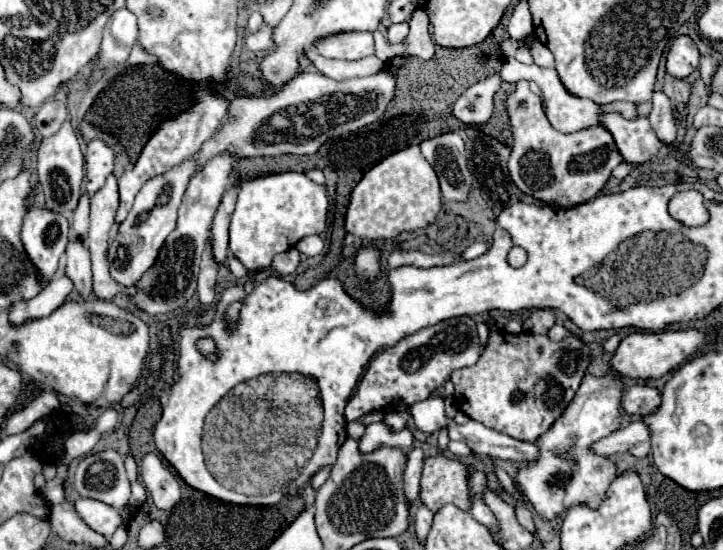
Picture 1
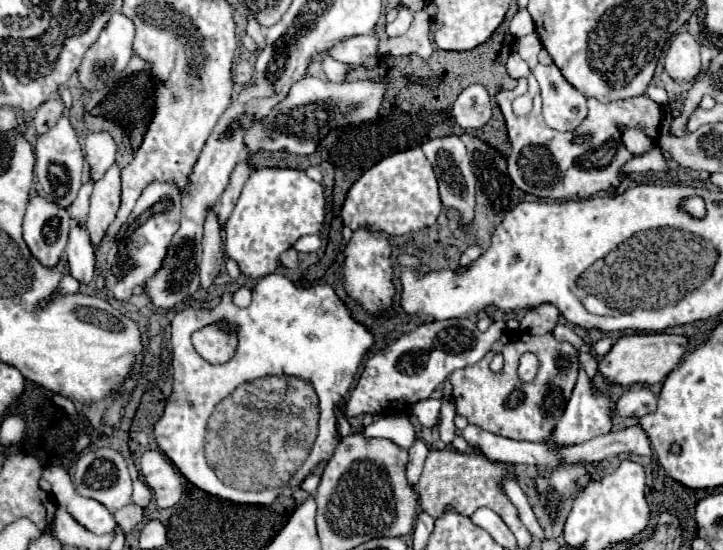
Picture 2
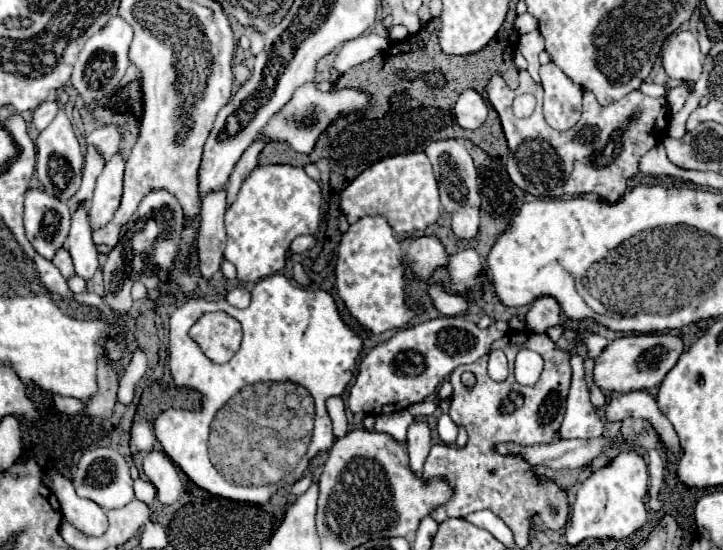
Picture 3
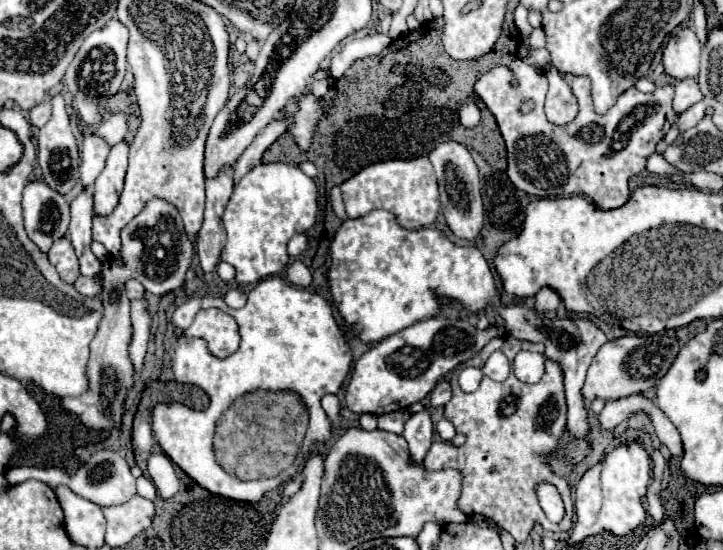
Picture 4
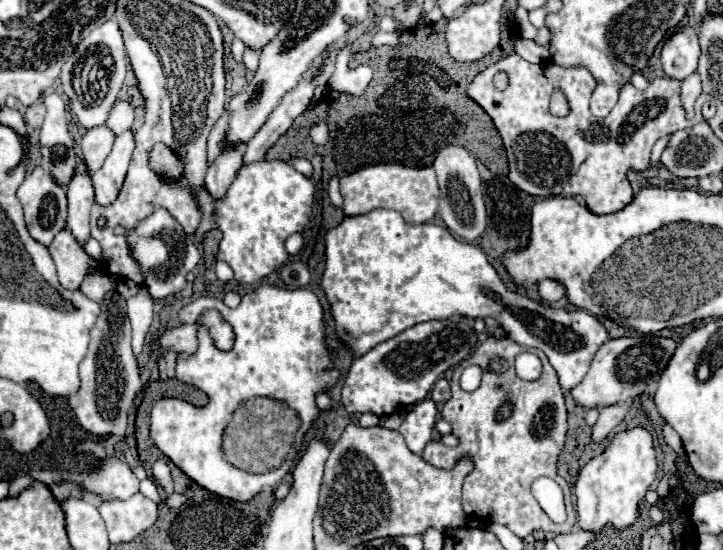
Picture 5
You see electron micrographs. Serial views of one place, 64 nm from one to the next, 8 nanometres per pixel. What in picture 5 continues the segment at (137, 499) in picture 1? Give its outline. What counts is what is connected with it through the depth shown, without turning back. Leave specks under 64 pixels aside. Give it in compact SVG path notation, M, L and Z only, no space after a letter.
M146 478L146 480L142 480L142 482L140 482L140 492L142 492L146 498L150 498L150 500L154 500L154 502L160 502L158 486L154 484L154 480L152 480L152 478Z

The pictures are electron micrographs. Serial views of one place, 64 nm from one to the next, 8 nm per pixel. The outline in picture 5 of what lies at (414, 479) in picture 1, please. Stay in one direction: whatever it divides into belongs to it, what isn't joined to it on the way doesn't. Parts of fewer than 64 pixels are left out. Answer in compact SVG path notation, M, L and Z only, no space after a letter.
M430 398L418 402L408 412L404 424L400 426L400 434L406 436L406 444L414 454L422 454L426 444L432 440L434 422L436 422L436 404Z

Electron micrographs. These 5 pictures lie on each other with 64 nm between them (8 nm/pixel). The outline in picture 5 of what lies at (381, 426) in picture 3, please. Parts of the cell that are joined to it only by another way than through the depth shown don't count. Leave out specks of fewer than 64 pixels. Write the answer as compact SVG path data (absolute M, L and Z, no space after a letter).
M394 412L394 414L390 414L390 416L382 416L380 418L380 426L384 426L384 428L388 428L388 430L398 430L400 428L400 424L402 424L402 420L404 420L404 412Z

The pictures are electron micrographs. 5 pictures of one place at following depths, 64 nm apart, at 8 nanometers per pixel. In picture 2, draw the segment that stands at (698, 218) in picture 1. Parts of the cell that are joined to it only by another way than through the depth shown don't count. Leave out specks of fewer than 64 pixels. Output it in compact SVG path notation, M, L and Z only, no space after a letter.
M690 196L690 198L684 198L680 202L680 208L690 214L692 218L704 218L706 214L706 208L704 208L704 200L700 196Z

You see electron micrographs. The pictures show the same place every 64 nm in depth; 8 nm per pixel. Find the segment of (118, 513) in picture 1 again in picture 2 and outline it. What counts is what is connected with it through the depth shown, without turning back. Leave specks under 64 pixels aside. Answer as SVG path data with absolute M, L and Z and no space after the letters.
M48 466L48 468L44 468L42 478L50 482L52 494L56 496L56 500L60 504L64 504L68 508L68 512L84 528L88 528L94 534L110 534L116 528L116 520L114 520L112 512L104 504L100 504L100 502L96 502L92 498L80 496L74 490L74 486L66 482L66 480L70 480L70 476L68 476L68 472L64 468Z

